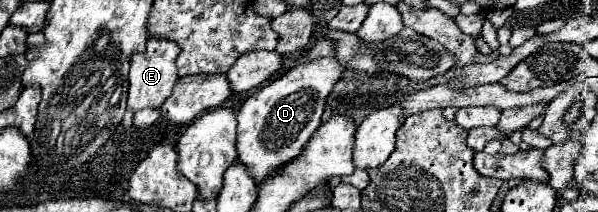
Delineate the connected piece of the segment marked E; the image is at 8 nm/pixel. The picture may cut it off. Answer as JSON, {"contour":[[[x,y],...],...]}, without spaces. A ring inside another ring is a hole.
{"contour":[[[149,37],[145,53],[133,53],[131,71],[129,71],[129,99],[127,99],[129,111],[137,113],[139,109],[159,109],[167,101],[173,85],[179,79],[175,67],[177,55],[179,55],[179,47],[175,43],[165,39],[153,39],[153,37]]]}

